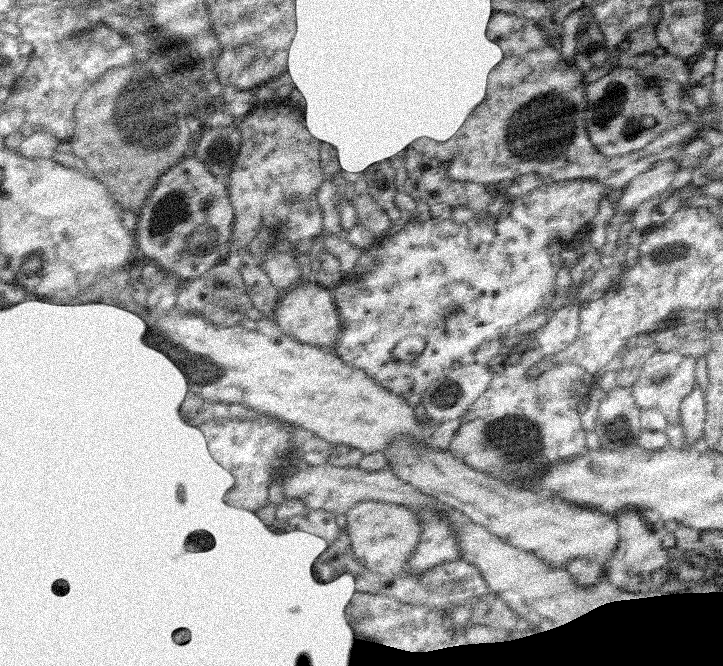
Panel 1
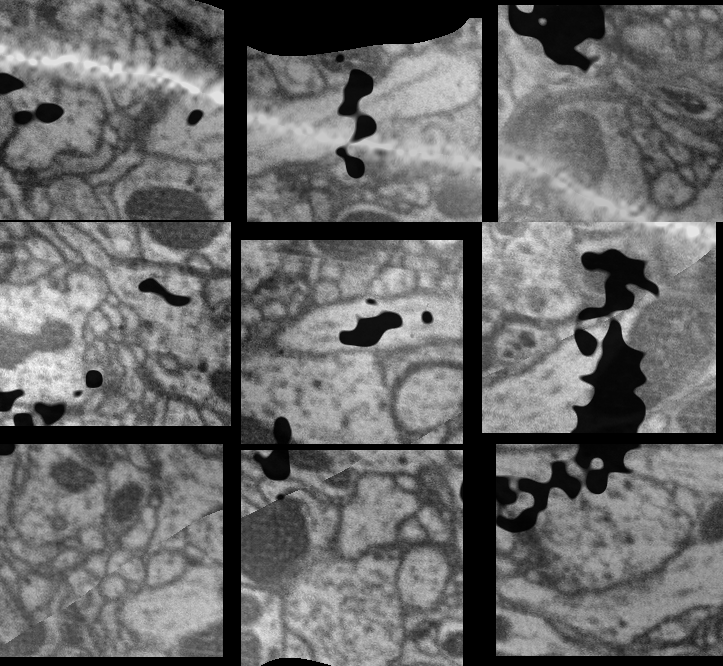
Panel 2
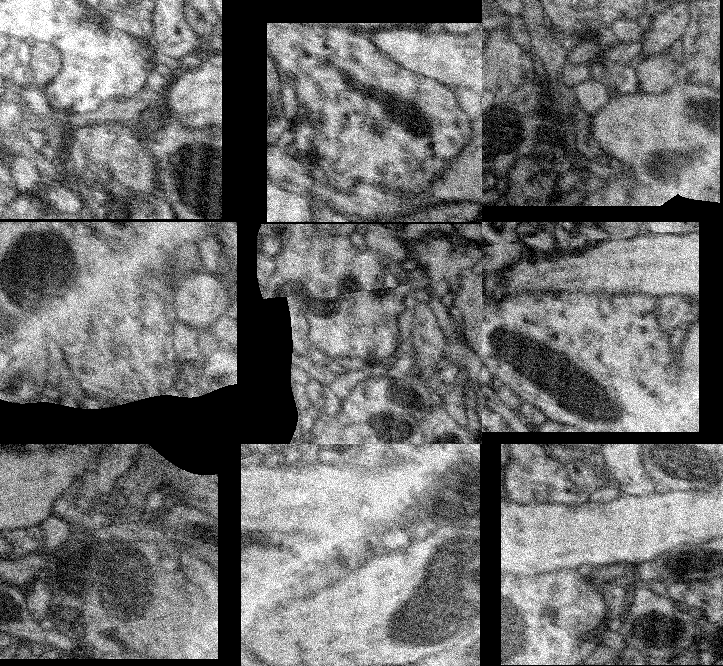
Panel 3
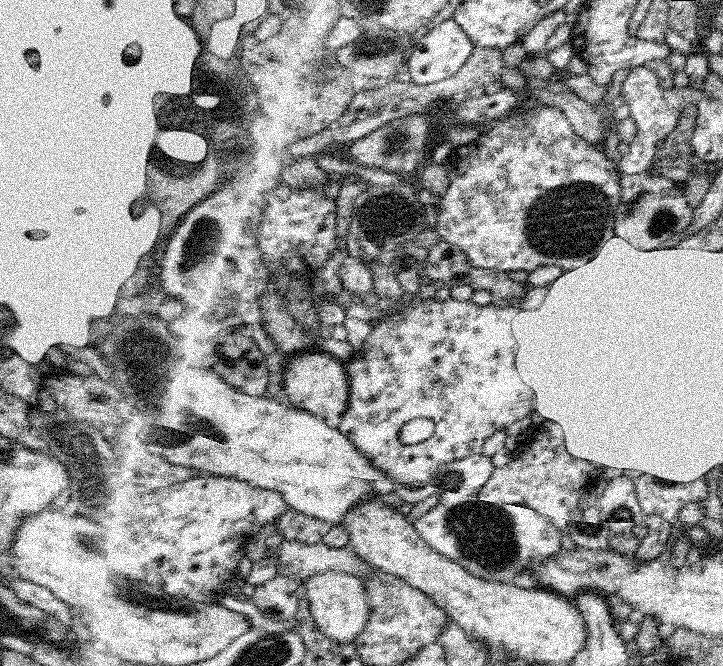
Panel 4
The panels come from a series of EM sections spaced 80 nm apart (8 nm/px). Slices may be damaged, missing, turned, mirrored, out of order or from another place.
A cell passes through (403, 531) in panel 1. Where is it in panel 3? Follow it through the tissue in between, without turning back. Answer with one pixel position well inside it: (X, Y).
(202, 299)

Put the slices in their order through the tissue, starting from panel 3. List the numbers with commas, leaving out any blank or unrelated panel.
3, 2, 4, 1

